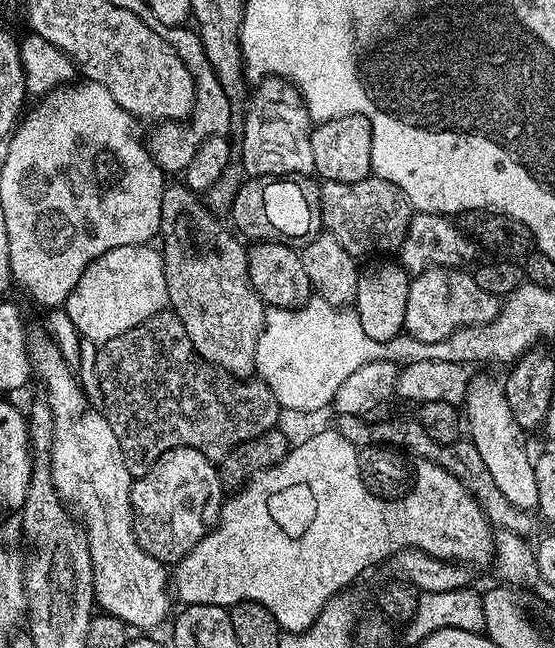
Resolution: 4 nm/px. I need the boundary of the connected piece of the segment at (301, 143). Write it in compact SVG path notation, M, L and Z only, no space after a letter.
M278 76L264 77L255 88L252 98L250 96L248 100L250 104L242 126L240 148L238 144L238 162L243 173L250 178L311 177L316 171L314 150L310 150L312 128L308 109L297 89Z

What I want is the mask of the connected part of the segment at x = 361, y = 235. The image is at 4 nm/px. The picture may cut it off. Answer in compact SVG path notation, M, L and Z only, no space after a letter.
M373 174L362 182L323 181L318 188L318 216L328 227L327 235L335 238L351 256L368 258L373 254L388 254L391 248L399 249L408 229L410 205L399 188Z

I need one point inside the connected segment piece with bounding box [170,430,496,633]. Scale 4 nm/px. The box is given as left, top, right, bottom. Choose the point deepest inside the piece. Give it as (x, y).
(295, 535)

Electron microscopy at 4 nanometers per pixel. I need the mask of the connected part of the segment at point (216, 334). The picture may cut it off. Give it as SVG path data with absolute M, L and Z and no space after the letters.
M169 183L165 187L158 240L164 243L168 302L182 326L186 326L194 350L206 362L217 364L231 376L248 378L256 370L256 347L264 329L266 305L250 282L248 248L240 245L241 237L220 220L187 184Z

